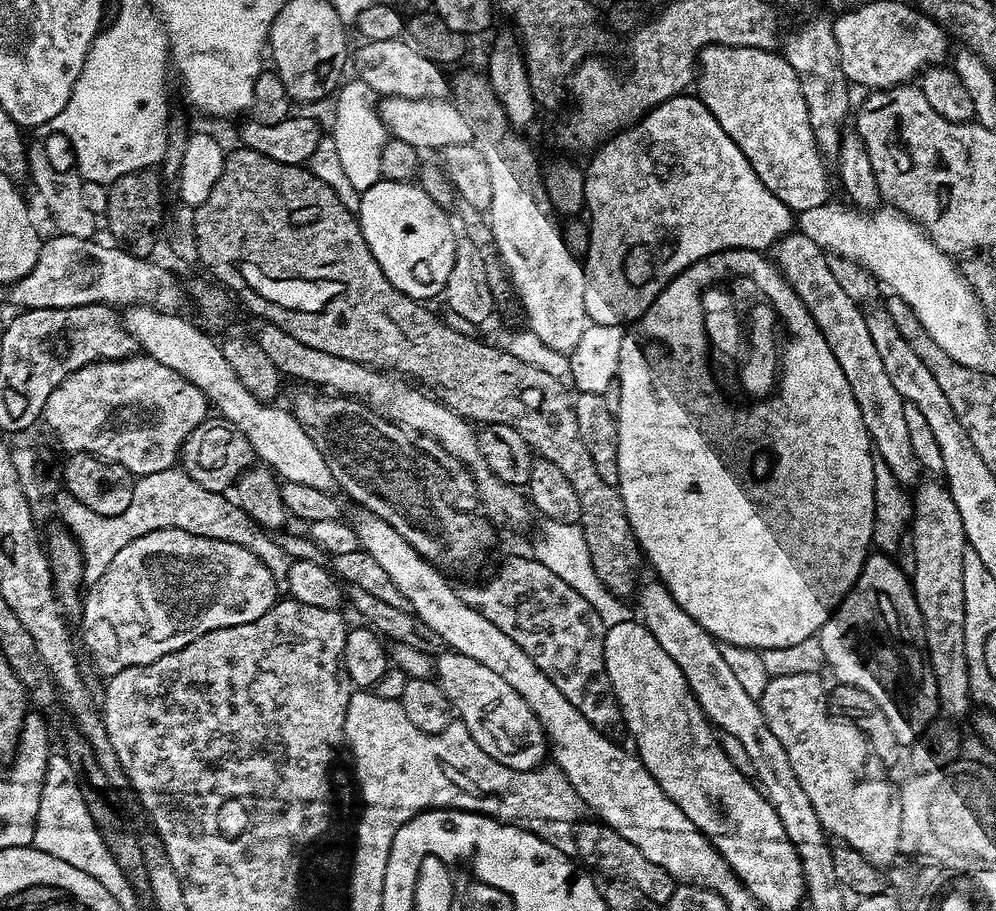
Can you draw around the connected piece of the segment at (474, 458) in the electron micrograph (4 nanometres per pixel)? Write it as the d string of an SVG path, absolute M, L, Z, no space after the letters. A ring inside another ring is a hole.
M270 322L261 323L259 326L261 328L258 343L262 346L262 350L266 350L266 354L270 354L270 362L274 362L274 366L285 377L293 376L294 379L304 383L301 385L315 386L332 394L350 396L354 400L366 402L369 408L385 416L393 424L399 424L409 433L421 432L424 436L432 436L433 442L440 444L443 453L458 458L472 472L474 482L478 486L480 508L489 521L497 525L509 524L512 528L527 522L530 504L525 493L519 487L502 482L502 478L498 478L492 473L490 466L486 466L480 449L480 438L473 421L464 419L435 396L387 371L377 370L367 364L350 362L334 354L326 354L326 350L314 350L314 346L298 342L298 338L286 334L286 330Z

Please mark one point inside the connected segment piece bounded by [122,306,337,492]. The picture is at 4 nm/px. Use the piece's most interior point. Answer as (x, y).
(279, 442)

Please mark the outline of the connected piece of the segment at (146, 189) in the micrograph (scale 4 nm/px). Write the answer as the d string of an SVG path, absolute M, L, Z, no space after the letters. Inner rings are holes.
M144 169L113 180L108 187L104 222L115 245L131 256L149 259L158 242L164 220L164 202L160 199L162 185L155 169Z

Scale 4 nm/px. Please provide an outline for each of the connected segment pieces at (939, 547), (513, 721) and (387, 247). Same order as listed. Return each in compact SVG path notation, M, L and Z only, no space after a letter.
M935 479L926 480L914 492L910 533L914 542L915 571L910 579L924 619L928 661L938 690L939 707L945 717L961 718L968 712L968 703L974 700L966 666L966 594L962 590L966 541L958 506L954 506L947 487L940 482L935 484L932 481Z
M444 650L435 657L434 679L446 694L459 723L470 730L474 742L478 742L490 758L514 770L531 770L545 763L550 745L544 735L544 727L538 722L534 710L530 710L526 698L522 698L506 678L482 666L482 662L466 658L466 654Z
M381 179L370 190L366 190L360 198L358 219L360 229L386 278L402 294L421 302L428 302L431 296L439 297L443 293L446 282L450 278L450 266L454 266L454 254L458 233L452 229L451 215L438 206L438 203L426 194L416 182Z

